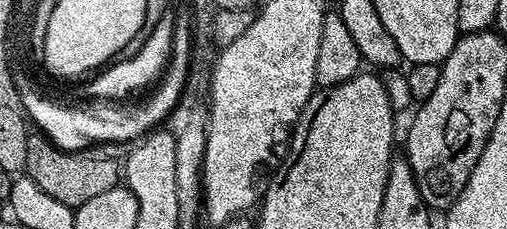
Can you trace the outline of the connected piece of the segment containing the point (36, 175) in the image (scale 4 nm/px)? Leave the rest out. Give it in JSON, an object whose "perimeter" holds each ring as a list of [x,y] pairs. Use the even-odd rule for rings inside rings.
{"perimeter":[[[44,134],[28,135],[28,148],[25,150],[27,163],[25,175],[45,194],[57,198],[57,202],[65,202],[65,206],[76,209],[85,202],[97,198],[107,191],[120,187],[123,180],[123,166],[127,158],[128,149],[122,144],[92,144],[90,148],[67,152],[58,148],[54,142]]]}

